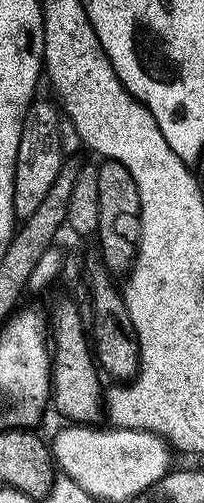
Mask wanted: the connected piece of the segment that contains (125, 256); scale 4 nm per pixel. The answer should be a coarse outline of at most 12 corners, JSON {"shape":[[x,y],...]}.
{"shape":[[119,160],[96,168],[98,250],[110,274],[132,270],[139,191]]}

